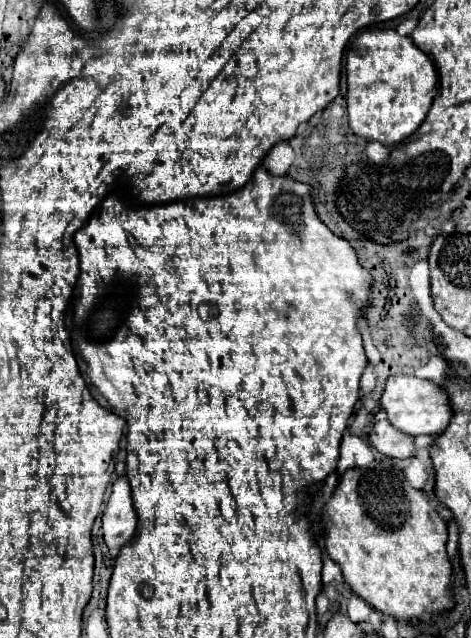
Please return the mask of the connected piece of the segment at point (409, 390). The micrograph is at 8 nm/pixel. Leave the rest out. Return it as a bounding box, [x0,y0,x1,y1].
[382,375,452,435]

